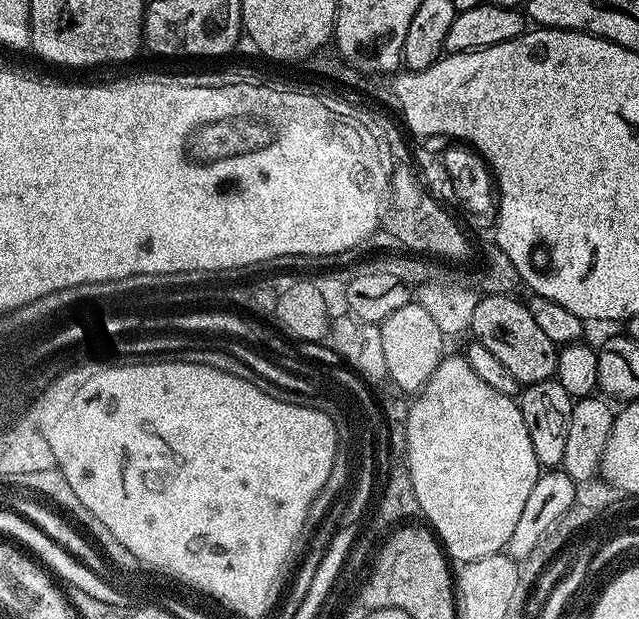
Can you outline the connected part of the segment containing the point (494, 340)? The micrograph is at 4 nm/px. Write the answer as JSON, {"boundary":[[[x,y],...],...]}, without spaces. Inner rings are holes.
{"boundary":[[[481,295],[474,307],[473,322],[471,325],[471,335],[482,346],[486,346],[486,350],[490,350],[496,358],[498,358],[509,372],[516,377],[523,385],[537,384],[543,380],[551,380],[556,375],[556,354],[558,351],[557,345],[550,342],[550,338],[542,332],[538,322],[534,322],[532,312],[528,308],[527,303],[516,301],[515,295]]]}

